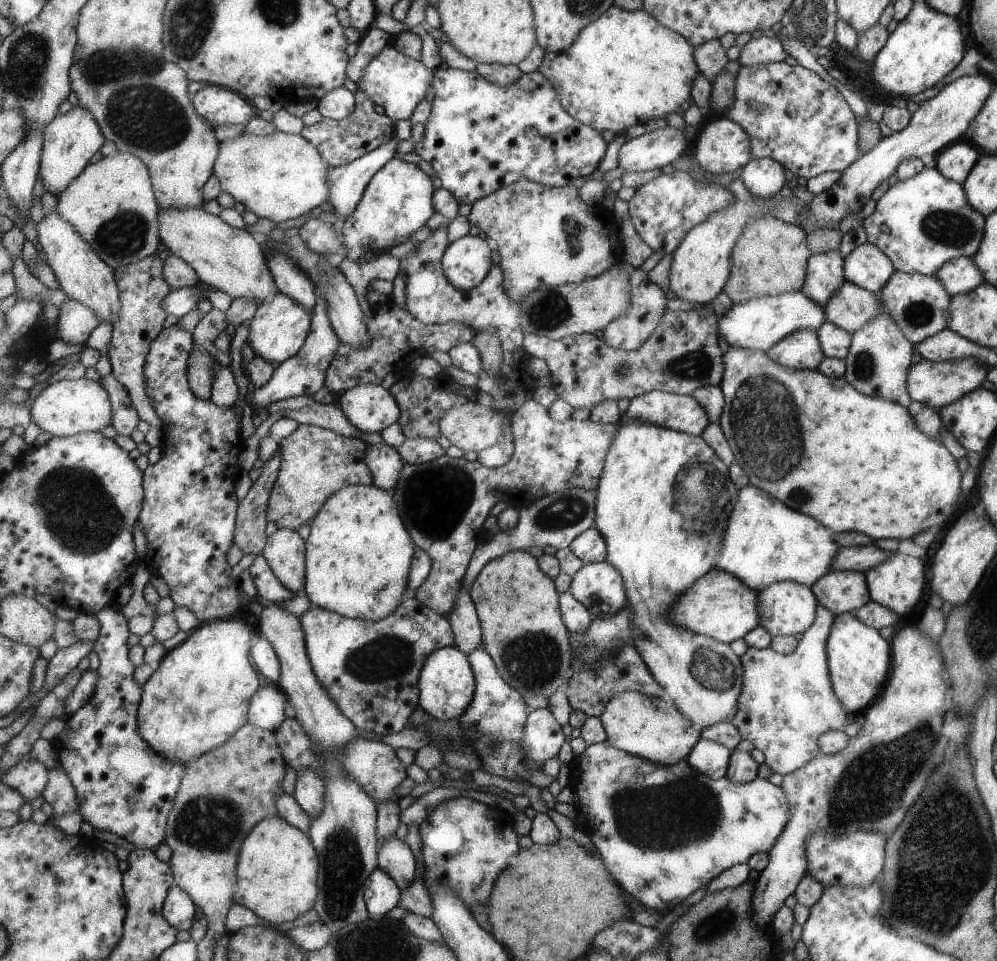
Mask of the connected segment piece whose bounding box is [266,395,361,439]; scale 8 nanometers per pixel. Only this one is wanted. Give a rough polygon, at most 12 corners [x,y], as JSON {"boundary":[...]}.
{"boundary":[[307,395],[269,404],[269,414],[359,439],[341,407]]}

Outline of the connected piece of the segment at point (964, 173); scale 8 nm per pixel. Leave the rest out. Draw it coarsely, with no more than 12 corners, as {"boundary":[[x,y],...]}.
{"boundary":[[955,141],[935,156],[934,169],[962,184],[979,160],[975,145]]}

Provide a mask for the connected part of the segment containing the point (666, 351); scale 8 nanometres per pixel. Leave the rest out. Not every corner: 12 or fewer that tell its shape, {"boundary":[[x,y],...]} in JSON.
{"boundary":[[668,310],[637,350],[525,333],[576,409],[720,386],[720,318]]}

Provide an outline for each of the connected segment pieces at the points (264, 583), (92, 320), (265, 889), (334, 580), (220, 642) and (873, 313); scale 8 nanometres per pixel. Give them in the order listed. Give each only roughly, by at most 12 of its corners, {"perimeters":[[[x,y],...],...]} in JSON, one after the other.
{"perimeters":[[[263,553],[250,575],[263,600],[281,603],[296,596],[279,580]],[[69,298],[60,308],[57,338],[85,346],[99,317]],[[264,818],[240,852],[236,902],[274,925],[316,905],[309,833]],[[351,485],[306,538],[313,606],[377,622],[416,542],[393,492]],[[241,616],[199,624],[144,686],[140,735],[189,764],[263,685]],[[845,281],[829,297],[830,323],[854,333],[879,314],[877,295]]]}

